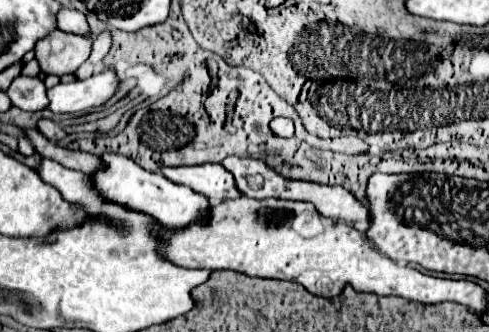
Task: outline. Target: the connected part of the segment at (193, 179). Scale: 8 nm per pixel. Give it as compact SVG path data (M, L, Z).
M203 163L193 167L159 167L159 171L173 183L187 185L195 193L209 199L211 205L221 203L223 199L237 199L235 179L229 171L223 171L223 165Z

